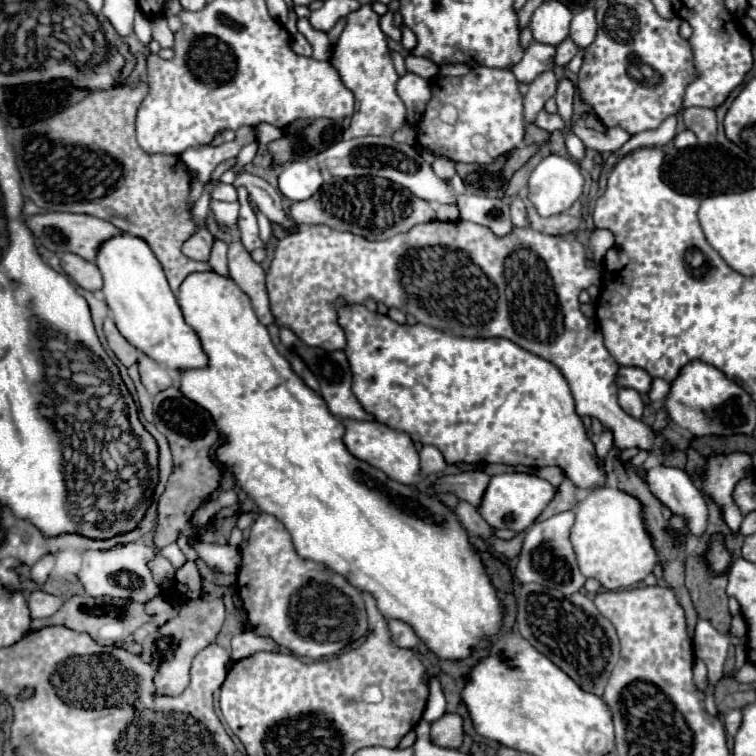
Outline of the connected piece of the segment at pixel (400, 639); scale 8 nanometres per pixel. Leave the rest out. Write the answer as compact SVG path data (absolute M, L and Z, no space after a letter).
M389 620L389 630L393 634L393 642L401 648L413 648L419 644L419 636L403 620Z

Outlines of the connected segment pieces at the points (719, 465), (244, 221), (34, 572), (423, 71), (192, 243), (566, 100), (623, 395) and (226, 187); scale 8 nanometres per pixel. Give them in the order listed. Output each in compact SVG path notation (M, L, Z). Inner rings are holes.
M735 452L731 456L709 458L707 474L703 478L705 492L711 494L717 506L721 508L723 520L727 522L733 534L739 532L743 516L741 516L741 510L735 506L731 492L733 492L733 486L747 474L747 470L753 470L751 456L743 452Z
M239 188L239 200L241 200L241 214L239 214L239 230L241 230L241 240L245 244L245 248L249 252L253 252L255 248L265 247L264 242L259 238L259 228L257 228L257 220L255 214L247 202L247 192L245 188Z
M45 554L33 568L31 568L31 578L39 584L45 582L45 578L49 576L49 572L53 570L55 566L55 560L57 560L57 554Z
M411 54L405 58L405 66L407 66L409 72L413 72L413 74L417 74L421 78L427 78L427 80L435 78L437 72L439 72L439 68L431 60L417 58L417 56L411 56Z
M199 228L195 234L191 234L185 244L183 244L183 254L193 258L193 260L201 260L207 262L209 258L209 250L213 244L213 234L207 228Z
M561 80L557 86L557 108L559 108L559 116L567 122L567 126L571 124L571 112L573 112L573 96L575 96L575 88L571 84L571 80Z
M619 390L619 406L633 418L643 418L645 404L641 400L641 394L635 390Z
M217 182L211 196L213 196L213 198L221 198L221 200L235 200L233 192L235 192L235 188L233 188L231 184L221 184L221 182Z

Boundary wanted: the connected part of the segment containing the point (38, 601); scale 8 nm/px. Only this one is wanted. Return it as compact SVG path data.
M33 590L29 596L29 610L33 618L49 618L53 616L53 612L57 612L57 608L61 608L63 602L65 598L47 594L43 590Z

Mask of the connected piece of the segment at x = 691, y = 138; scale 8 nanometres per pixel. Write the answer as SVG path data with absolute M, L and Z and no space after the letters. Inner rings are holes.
M683 130L675 136L675 148L685 148L685 146L695 146L697 144L697 136L689 130Z

